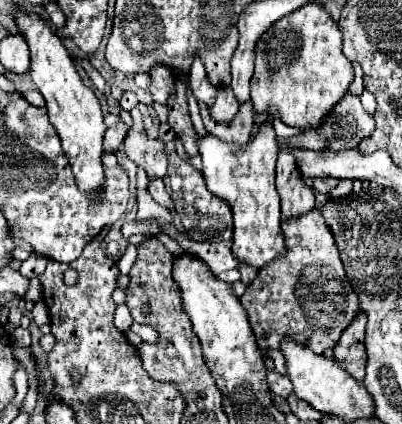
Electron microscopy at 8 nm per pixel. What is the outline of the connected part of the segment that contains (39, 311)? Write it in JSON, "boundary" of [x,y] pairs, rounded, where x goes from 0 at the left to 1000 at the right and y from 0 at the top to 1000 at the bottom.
{"boundary":[[[87,717],[87,722],[82,722],[82,731],[77,731],[77,741],[82,741],[82,759],[87,759],[92,769],[122,764],[122,736],[117,736],[117,717]]]}

